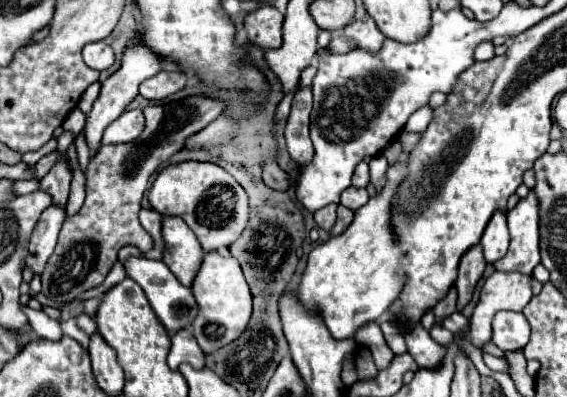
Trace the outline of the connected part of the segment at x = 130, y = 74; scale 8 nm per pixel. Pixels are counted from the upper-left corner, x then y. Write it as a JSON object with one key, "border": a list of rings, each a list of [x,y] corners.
{"border":[[[140,30],[134,32],[134,38],[128,42],[128,46],[124,48],[122,52],[122,64],[120,68],[108,78],[102,82],[102,90],[100,90],[100,96],[98,100],[94,102],[92,106],[92,112],[88,114],[86,118],[86,140],[88,140],[88,146],[90,146],[90,154],[94,154],[100,146],[100,138],[104,134],[104,130],[126,110],[126,106],[138,96],[138,86],[140,82],[144,82],[146,78],[152,78],[156,76],[160,70],[162,70],[162,64],[166,58],[162,58],[158,52],[154,52],[152,48],[144,46],[144,40],[140,40]]]}

